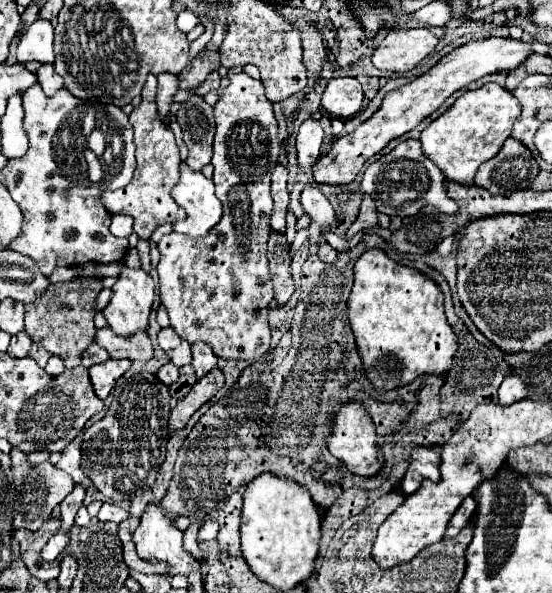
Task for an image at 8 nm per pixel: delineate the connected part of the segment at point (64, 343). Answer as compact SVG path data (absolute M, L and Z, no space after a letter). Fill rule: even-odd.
M77 277L67 283L49 285L49 293L45 297L25 305L25 333L33 343L43 345L51 355L63 359L65 367L79 367L81 355L95 339L93 317L97 313L97 295L103 289L101 279L97 277Z

